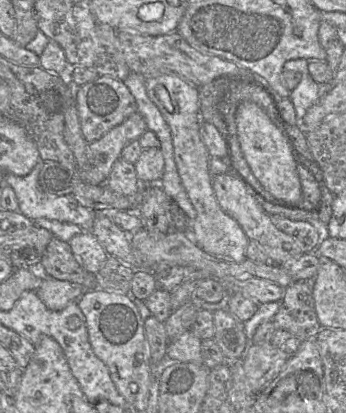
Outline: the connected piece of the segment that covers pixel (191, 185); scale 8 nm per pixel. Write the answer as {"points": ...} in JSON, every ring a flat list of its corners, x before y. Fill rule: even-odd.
{"points":[[172,74,146,78,148,96,158,107,171,129,175,164,181,182,196,212,194,219,190,221,190,227,186,235,189,235,203,251,209,254,235,262,244,261,246,259,246,248,250,240,239,223,222,210,214,193,213,174,210,170,212,157,200,134,201,125,204,121,200,113,199,87],[161,88,168,92,170,102,175,107,174,112,170,112,162,103,158,95]]}

